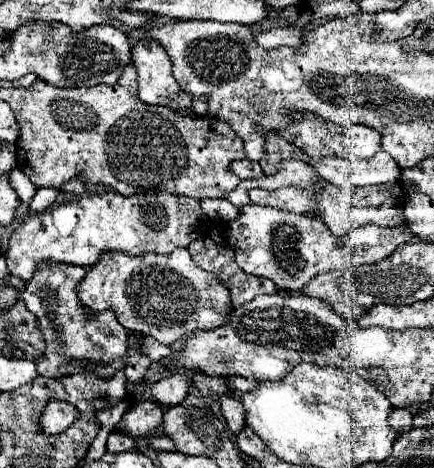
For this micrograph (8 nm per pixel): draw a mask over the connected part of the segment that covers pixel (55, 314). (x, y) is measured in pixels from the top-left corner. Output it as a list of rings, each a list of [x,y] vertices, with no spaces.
[[[41,263],[39,269],[33,273],[33,277],[25,283],[25,291],[21,293],[21,301],[25,303],[25,307],[35,315],[37,325],[43,333],[45,339],[45,349],[41,355],[41,361],[37,361],[37,373],[41,377],[51,377],[51,379],[59,379],[59,367],[67,365],[69,361],[89,361],[95,367],[95,375],[101,379],[111,379],[115,375],[115,371],[123,369],[127,365],[129,353],[127,353],[127,331],[123,329],[121,323],[115,321],[113,313],[105,311],[105,313],[95,313],[93,317],[85,317],[81,313],[81,299],[77,297],[77,283],[85,277],[87,269],[85,267],[77,267],[77,265],[67,265],[67,263]]]

